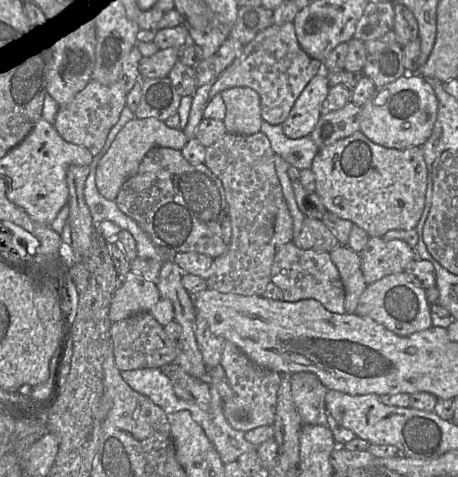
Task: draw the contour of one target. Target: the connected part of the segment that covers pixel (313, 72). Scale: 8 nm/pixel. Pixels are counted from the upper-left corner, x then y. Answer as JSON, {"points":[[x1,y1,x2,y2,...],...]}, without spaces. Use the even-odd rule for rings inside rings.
{"points":[[293,22,272,24,246,44,242,53,226,69,197,88,183,131,188,140,195,138,206,106,216,94,233,87,249,87,256,91,260,97,262,119,271,125,281,125,307,84,322,71,322,62,311,58,299,45]]}

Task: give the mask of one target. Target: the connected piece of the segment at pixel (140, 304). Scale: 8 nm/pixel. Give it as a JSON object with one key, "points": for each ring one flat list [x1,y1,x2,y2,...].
{"points":[[130,271,114,292,109,319,115,323,137,313,149,312,160,299,159,290,153,282]]}

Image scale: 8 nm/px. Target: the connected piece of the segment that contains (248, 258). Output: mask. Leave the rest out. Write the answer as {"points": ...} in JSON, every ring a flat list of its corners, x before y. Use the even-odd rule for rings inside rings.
{"points":[[261,131,252,135,226,133,215,143,206,147,204,164,216,175,224,188,229,206,232,236,227,252,213,259,213,274,207,280,208,289,220,293,232,293,243,296,263,296,271,281,271,270,277,248,273,244,274,225,284,196,275,169,275,152,270,140]]}

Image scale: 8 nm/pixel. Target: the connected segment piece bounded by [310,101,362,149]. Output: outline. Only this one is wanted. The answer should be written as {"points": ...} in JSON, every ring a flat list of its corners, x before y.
{"points":[[351,101,343,108,321,115,310,137,319,149,360,131,362,106]]}

